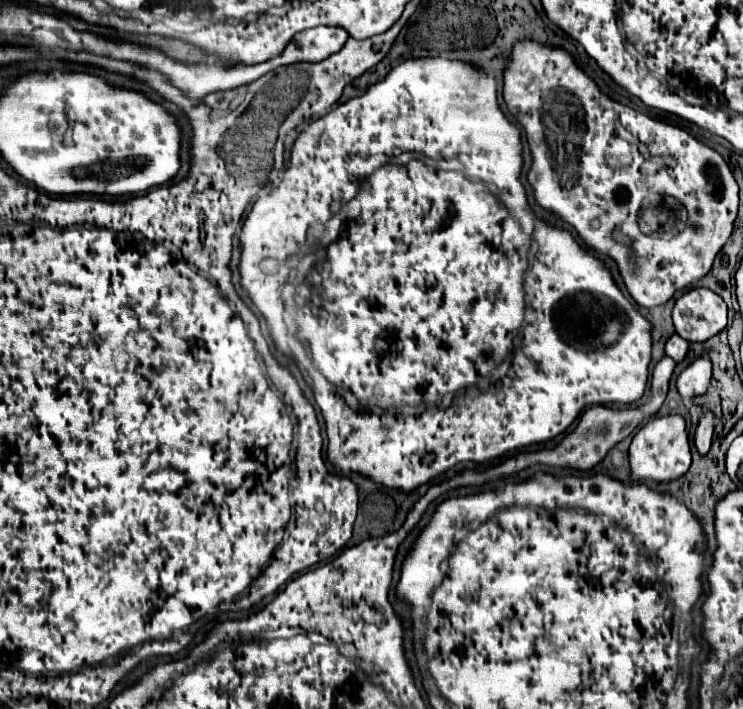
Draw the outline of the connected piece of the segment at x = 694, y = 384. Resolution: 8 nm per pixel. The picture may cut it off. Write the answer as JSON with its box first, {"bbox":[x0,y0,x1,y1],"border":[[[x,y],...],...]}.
{"bbox":[677,357,711,397],"border":[[[699,357],[677,377],[677,391],[681,397],[697,397],[707,391],[709,381],[711,381],[711,361]]]}

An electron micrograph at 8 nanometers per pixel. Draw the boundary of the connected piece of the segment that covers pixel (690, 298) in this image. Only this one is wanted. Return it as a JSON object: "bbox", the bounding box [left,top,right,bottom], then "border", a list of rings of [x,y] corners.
{"bbox":[673,287,727,341],"border":[[[697,287],[681,295],[673,309],[673,323],[683,339],[707,341],[727,325],[725,301],[707,287]]]}

